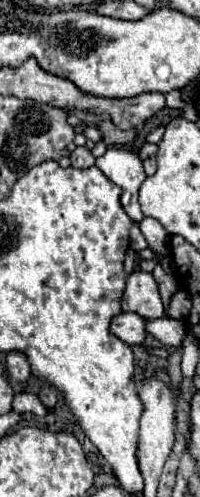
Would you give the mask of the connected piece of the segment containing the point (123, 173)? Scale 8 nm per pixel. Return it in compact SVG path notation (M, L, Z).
M109 148L95 166L121 188L121 204L131 220L141 222L143 212L139 206L139 186L147 178L137 154L123 148Z

